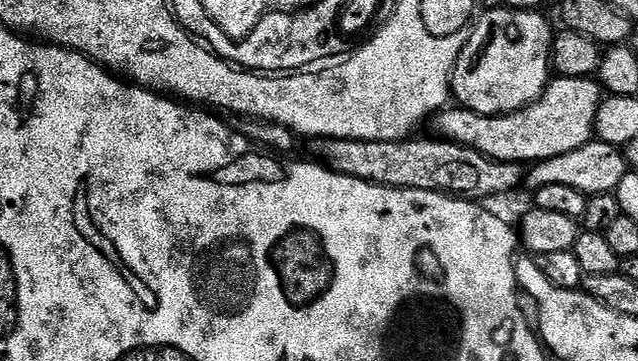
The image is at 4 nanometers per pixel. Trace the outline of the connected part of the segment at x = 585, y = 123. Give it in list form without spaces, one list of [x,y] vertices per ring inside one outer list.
[[[553,76],[537,101],[513,113],[482,115],[463,107],[445,107],[431,118],[430,126],[441,141],[465,145],[495,161],[521,165],[554,159],[566,151],[578,151],[593,140],[602,90],[599,80],[590,77]]]

